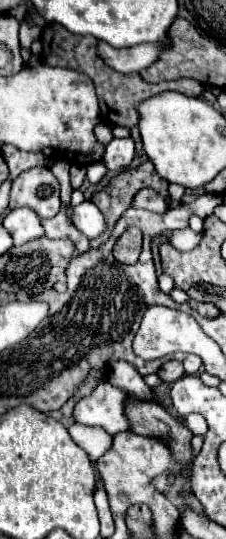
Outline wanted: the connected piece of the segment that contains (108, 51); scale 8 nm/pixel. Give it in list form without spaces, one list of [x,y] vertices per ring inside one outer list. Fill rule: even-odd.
[[[98,42],[98,56],[114,70],[122,72],[122,74],[130,74],[130,72],[140,72],[144,68],[148,68],[156,58],[162,42],[158,44],[138,44],[134,48],[122,48],[116,50],[106,42]]]

